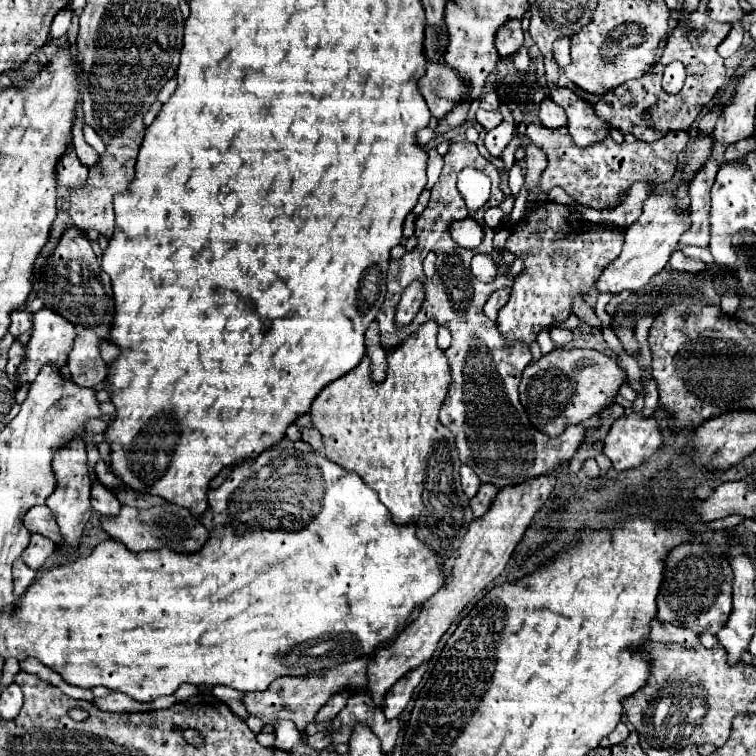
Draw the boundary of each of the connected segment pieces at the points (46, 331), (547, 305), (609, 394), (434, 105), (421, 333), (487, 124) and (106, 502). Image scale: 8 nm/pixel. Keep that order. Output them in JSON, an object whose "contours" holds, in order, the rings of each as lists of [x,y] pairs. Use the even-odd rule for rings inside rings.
{"contours":[[[[43,307],[41,311],[37,311],[33,315],[33,333],[31,333],[29,343],[25,345],[25,359],[23,359],[21,371],[19,371],[21,383],[31,383],[45,363],[53,363],[57,367],[63,367],[65,361],[67,361],[67,355],[69,355],[69,351],[73,347],[75,337],[77,337],[77,331],[75,331],[73,323],[69,323],[61,315],[55,315],[47,307]]],[[[547,203],[537,207],[537,211],[533,209],[527,217],[527,221],[523,221],[521,225],[515,227],[515,231],[511,233],[511,239],[507,241],[507,251],[511,251],[517,259],[523,261],[523,271],[517,273],[515,283],[511,287],[511,297],[507,301],[507,305],[499,311],[497,317],[497,325],[501,327],[501,333],[509,339],[509,343],[513,341],[525,341],[527,345],[531,341],[535,341],[537,333],[545,327],[553,327],[561,321],[565,321],[571,313],[573,307],[573,299],[575,297],[585,297],[597,283],[599,275],[603,273],[603,269],[613,263],[613,259],[619,257],[621,247],[623,247],[624,235],[621,231],[609,227],[609,229],[601,229],[597,225],[591,225],[589,229],[571,229],[567,223],[567,217],[573,215],[573,211],[567,205],[557,205],[557,203]]],[[[553,349],[541,355],[539,361],[531,361],[519,385],[521,403],[531,423],[549,437],[557,437],[567,425],[579,425],[581,421],[601,413],[615,403],[619,387],[625,383],[627,371],[611,355],[595,349]]],[[[433,61],[427,65],[427,75],[421,77],[421,93],[429,105],[433,117],[441,119],[455,107],[463,105],[471,97],[471,83],[459,75],[445,61]]],[[[429,319],[401,345],[387,349],[387,373],[383,381],[371,379],[371,359],[365,355],[355,369],[321,389],[311,403],[309,415],[313,427],[323,437],[325,457],[349,471],[355,471],[367,487],[375,489],[395,523],[415,521],[419,539],[429,543],[441,555],[443,563],[451,551],[459,547],[469,523],[473,521],[473,513],[469,497],[463,493],[459,483],[461,461],[457,457],[453,433],[439,421],[439,409],[451,383],[451,371],[445,351],[437,345],[437,331],[439,323]]],[[[479,109],[477,111],[477,123],[481,123],[487,131],[497,127],[501,123],[501,113],[499,111],[485,111],[485,109]]],[[[95,481],[93,489],[91,489],[91,505],[97,513],[107,515],[107,517],[115,517],[121,509],[119,499],[105,485],[101,485],[99,481]]]]}

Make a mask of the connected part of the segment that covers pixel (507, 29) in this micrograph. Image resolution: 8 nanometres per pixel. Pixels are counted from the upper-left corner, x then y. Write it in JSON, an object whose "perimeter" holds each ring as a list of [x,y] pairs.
{"perimeter":[[[513,19],[505,23],[505,27],[501,27],[501,31],[497,33],[497,51],[501,57],[507,57],[507,55],[513,55],[521,45],[523,45],[521,21]]]}

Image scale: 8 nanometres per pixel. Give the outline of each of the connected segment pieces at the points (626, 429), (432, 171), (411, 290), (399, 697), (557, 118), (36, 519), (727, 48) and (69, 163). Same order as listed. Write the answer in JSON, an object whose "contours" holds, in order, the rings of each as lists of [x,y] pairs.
{"contours":[[[[641,411],[619,417],[603,445],[603,453],[611,459],[617,471],[633,469],[649,459],[663,443],[663,433],[655,415],[643,417]]],[[[437,149],[429,151],[429,163],[427,163],[427,171],[429,171],[429,181],[427,181],[427,189],[431,189],[435,185],[435,181],[439,179],[443,169],[443,157],[437,153]]],[[[411,283],[397,307],[397,321],[409,323],[413,319],[413,315],[417,315],[417,307],[421,307],[421,299],[423,299],[421,283]]],[[[421,665],[413,671],[409,671],[409,675],[405,675],[401,681],[397,681],[385,695],[385,705],[383,705],[383,713],[385,717],[391,721],[395,719],[409,703],[411,695],[413,695],[413,689],[419,685],[423,673],[425,673],[427,665]]],[[[543,99],[541,103],[541,111],[539,111],[539,119],[545,127],[561,127],[561,125],[567,125],[567,115],[565,111],[561,111],[561,107],[557,107],[551,99]]],[[[43,505],[29,509],[23,517],[23,523],[31,533],[39,533],[39,535],[51,539],[53,543],[59,543],[59,539],[61,539],[59,527],[57,527],[53,515],[49,515],[49,509]]],[[[733,23],[733,29],[729,31],[729,35],[725,37],[725,41],[719,45],[719,55],[723,57],[723,59],[727,59],[727,57],[731,57],[739,47],[741,47],[741,41],[743,41],[743,33],[745,33],[745,29],[743,29],[743,23]]],[[[69,151],[61,163],[57,163],[57,183],[69,191],[85,187],[87,167],[77,159],[75,151]]]]}

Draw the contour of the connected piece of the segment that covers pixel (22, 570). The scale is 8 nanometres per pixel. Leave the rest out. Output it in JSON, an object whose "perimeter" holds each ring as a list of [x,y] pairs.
{"perimeter":[[[17,559],[13,563],[13,583],[15,583],[15,597],[21,597],[27,587],[33,583],[35,579],[35,571],[29,569],[21,559]]]}

